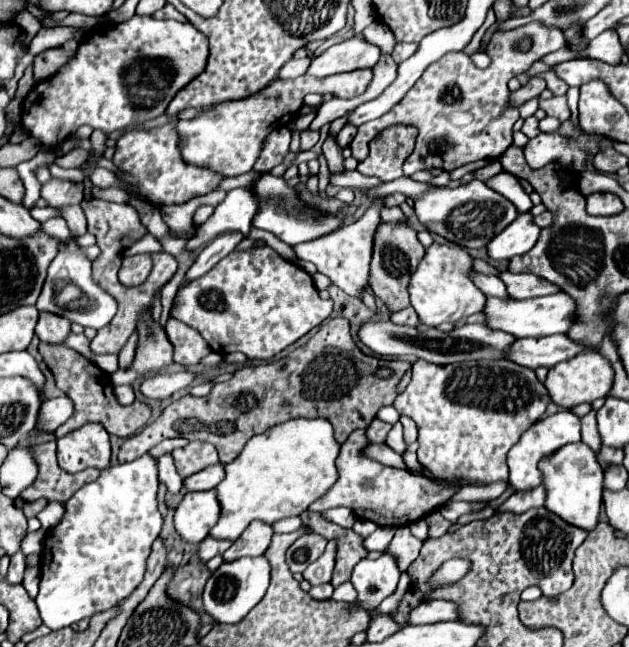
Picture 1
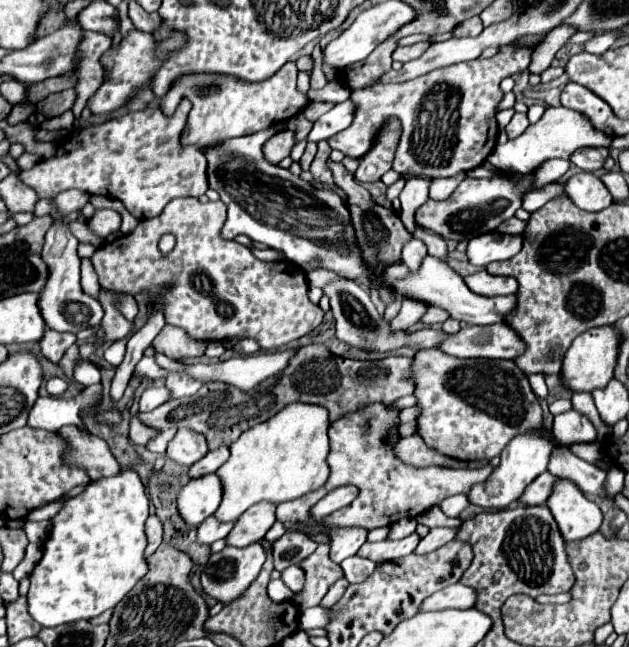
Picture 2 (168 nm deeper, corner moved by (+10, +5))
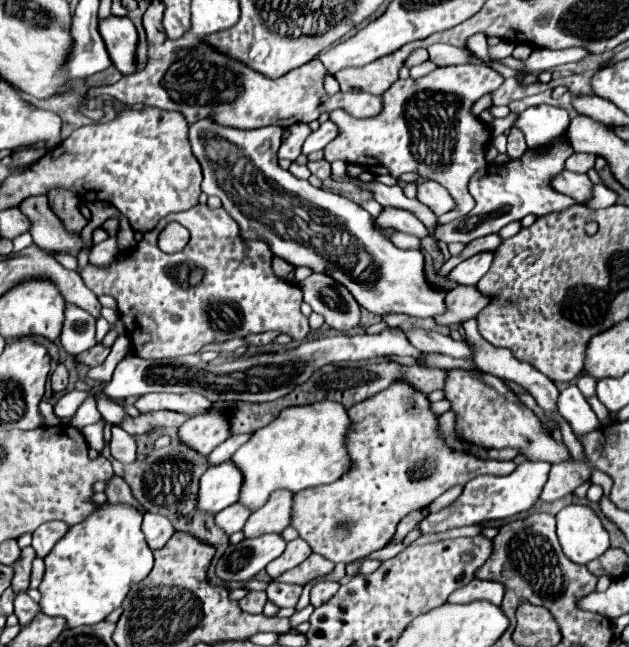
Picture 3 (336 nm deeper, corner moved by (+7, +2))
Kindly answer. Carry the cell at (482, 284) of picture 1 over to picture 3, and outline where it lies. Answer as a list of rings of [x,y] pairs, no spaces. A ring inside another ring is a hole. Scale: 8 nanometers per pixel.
[[[384,207],[384,211],[378,215],[378,225],[384,229],[396,229],[396,231],[404,231],[404,233],[412,233],[418,239],[424,239],[428,235],[426,227],[422,225],[422,221],[412,215],[406,209],[396,209],[396,207]]]

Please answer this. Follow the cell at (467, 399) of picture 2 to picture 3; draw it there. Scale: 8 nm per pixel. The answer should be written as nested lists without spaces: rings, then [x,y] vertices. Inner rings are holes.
[[[450,371],[446,379],[446,397],[452,401],[452,409],[456,411],[458,435],[468,443],[486,449],[516,447],[532,461],[560,463],[570,457],[568,447],[564,443],[556,443],[548,433],[544,433],[540,419],[516,399],[502,379],[490,373],[478,375],[476,371]]]

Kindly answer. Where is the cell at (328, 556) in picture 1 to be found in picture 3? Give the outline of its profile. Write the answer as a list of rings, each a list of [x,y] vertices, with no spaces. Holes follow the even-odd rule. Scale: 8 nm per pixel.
[[[270,583],[266,589],[268,601],[272,601],[276,607],[296,607],[300,593],[302,593],[300,585],[288,583]]]

